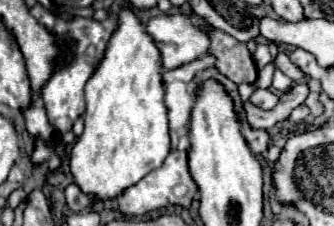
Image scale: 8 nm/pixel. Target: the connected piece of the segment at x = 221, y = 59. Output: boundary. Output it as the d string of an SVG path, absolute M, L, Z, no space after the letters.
M200 27L200 29L210 37L208 55L212 55L216 59L214 67L222 75L226 75L236 85L256 83L258 69L256 69L256 63L250 55L246 43L240 43L222 31L210 31L208 27Z

